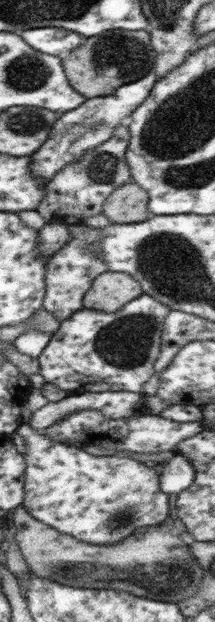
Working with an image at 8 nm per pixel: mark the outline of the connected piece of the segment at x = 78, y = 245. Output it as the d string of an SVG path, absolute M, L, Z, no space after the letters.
M84 223L71 224L68 227L73 235L71 240L54 255L51 255L45 264L46 293L43 297L42 309L56 316L61 322L83 308L84 296L90 289L94 278L101 273L108 272L108 266L91 254L91 249L97 248L101 242L103 233Z

